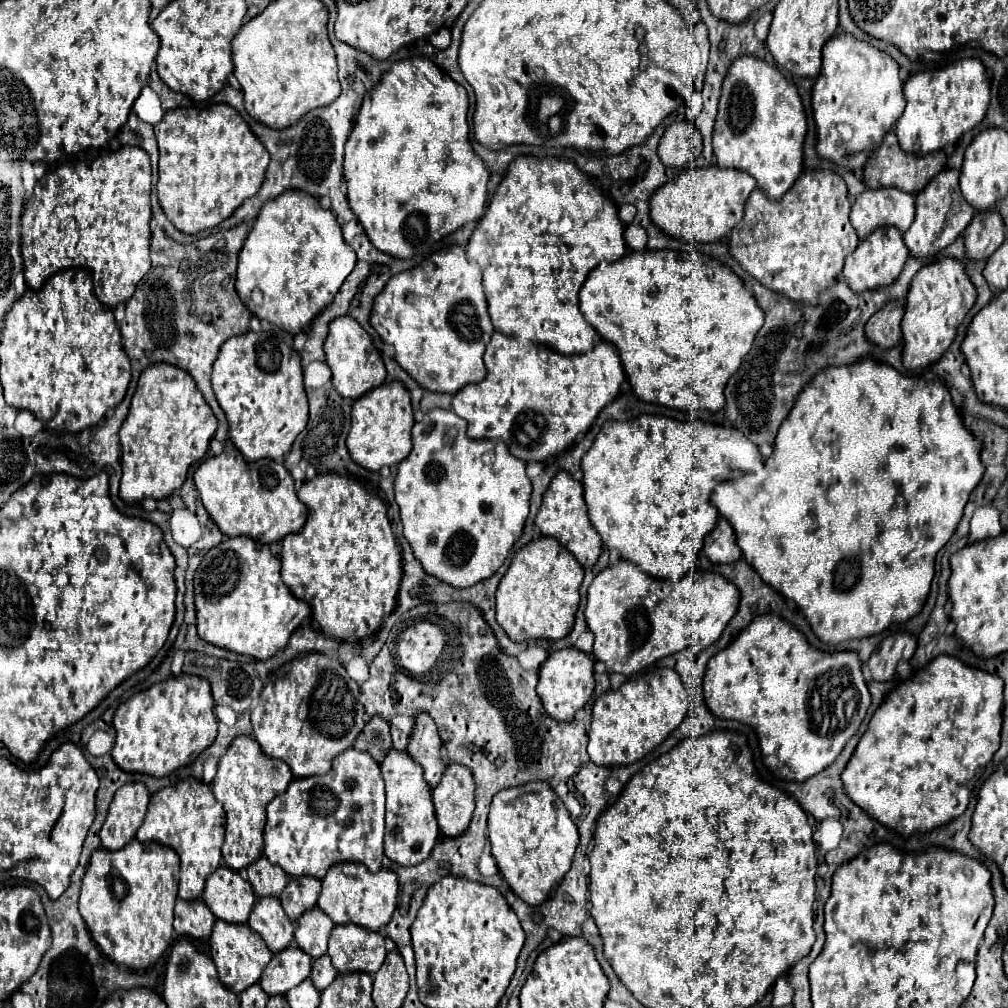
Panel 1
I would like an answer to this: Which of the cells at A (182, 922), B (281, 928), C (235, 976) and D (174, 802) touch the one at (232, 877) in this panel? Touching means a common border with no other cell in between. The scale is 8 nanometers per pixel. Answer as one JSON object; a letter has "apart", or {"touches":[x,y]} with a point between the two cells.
{"A":{"touches":[208,908]},"B":{"touches":[251,910]},"C":{"touches":[231,922]},"D":{"touches":[207,880]}}

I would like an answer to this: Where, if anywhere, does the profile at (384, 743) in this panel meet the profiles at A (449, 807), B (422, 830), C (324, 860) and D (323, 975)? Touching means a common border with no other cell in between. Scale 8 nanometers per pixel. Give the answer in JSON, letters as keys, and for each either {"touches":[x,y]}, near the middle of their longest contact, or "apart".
{"A":"apart","B":{"touches":[385,754]},"C":{"touches":[367,753]},"D":"apart"}

